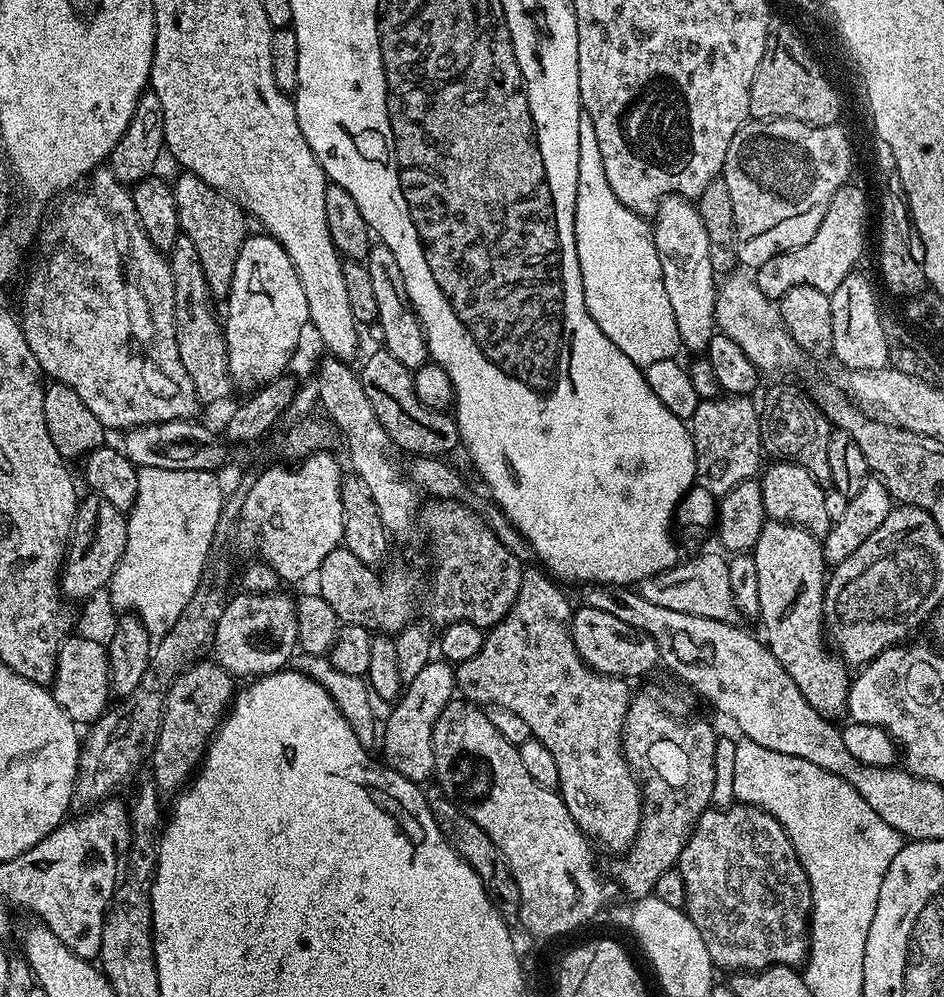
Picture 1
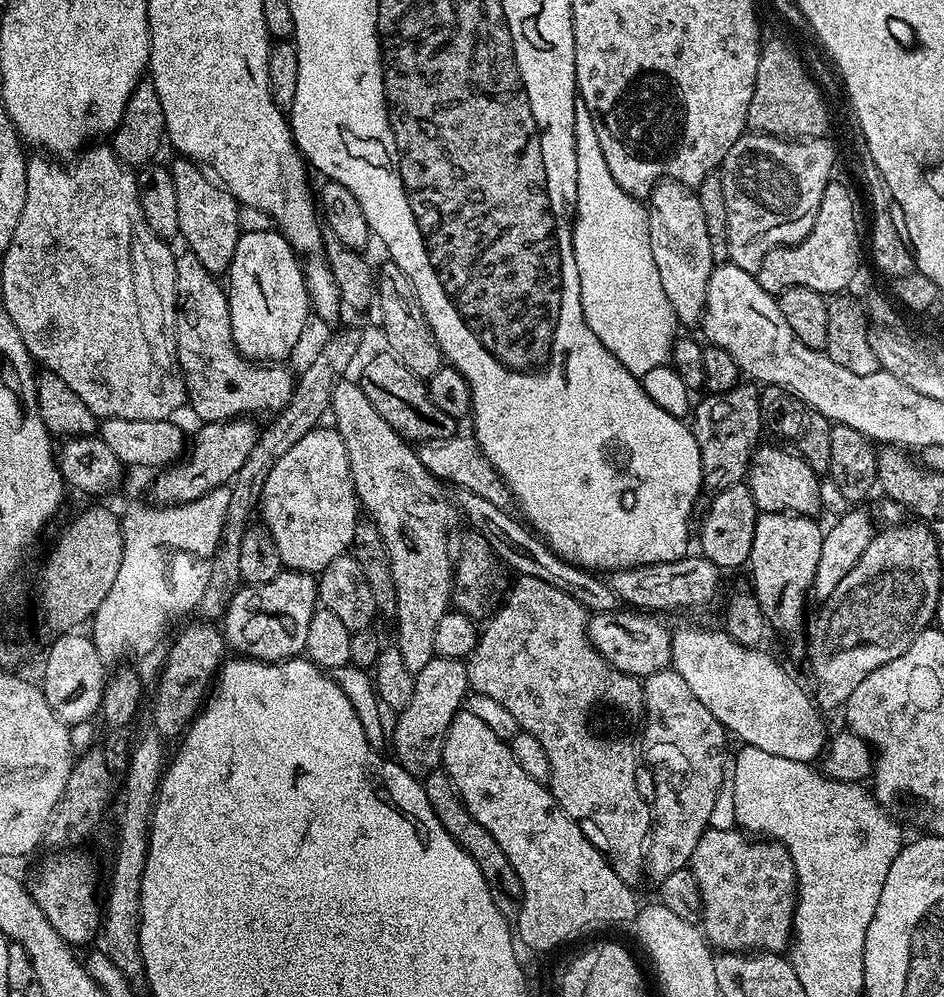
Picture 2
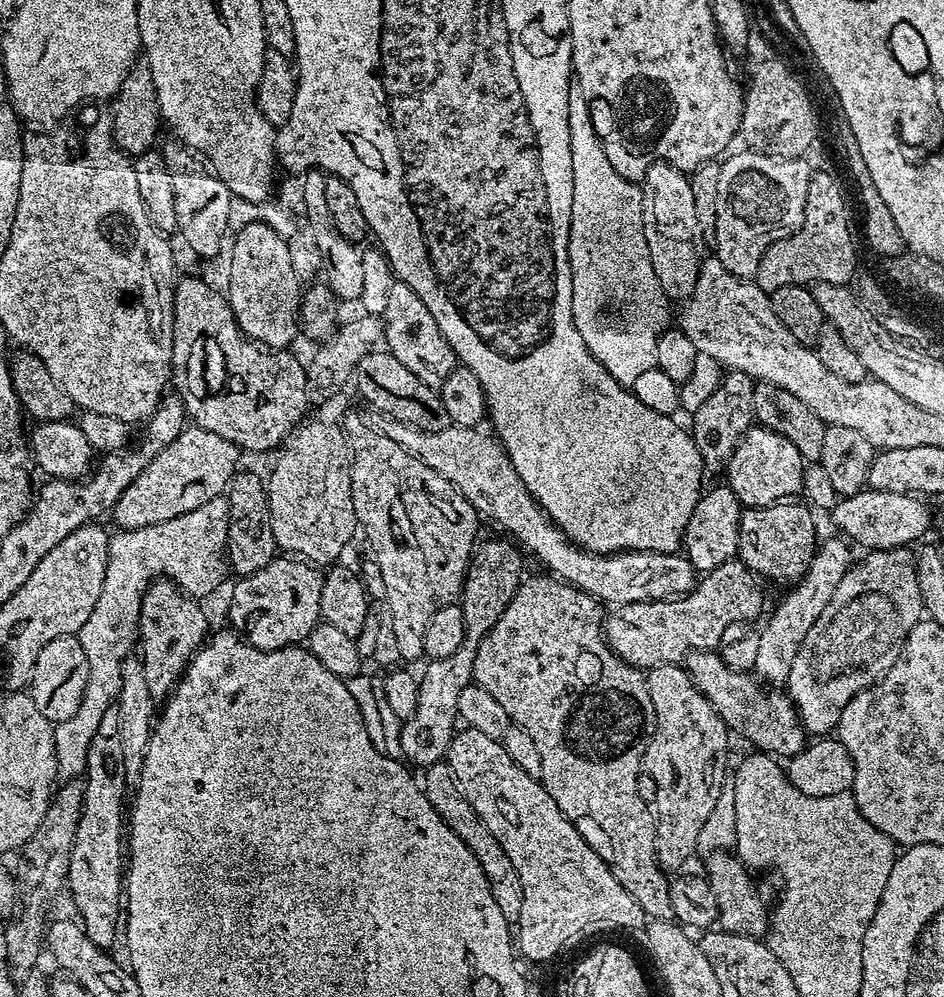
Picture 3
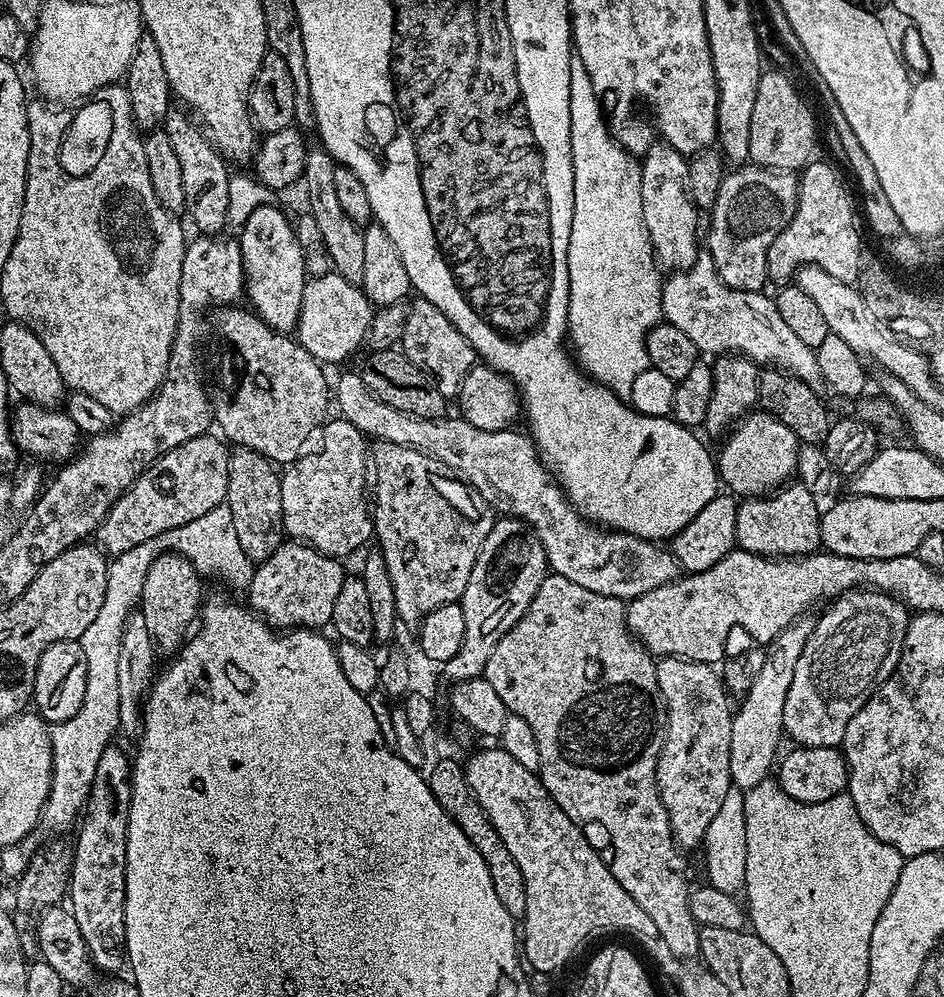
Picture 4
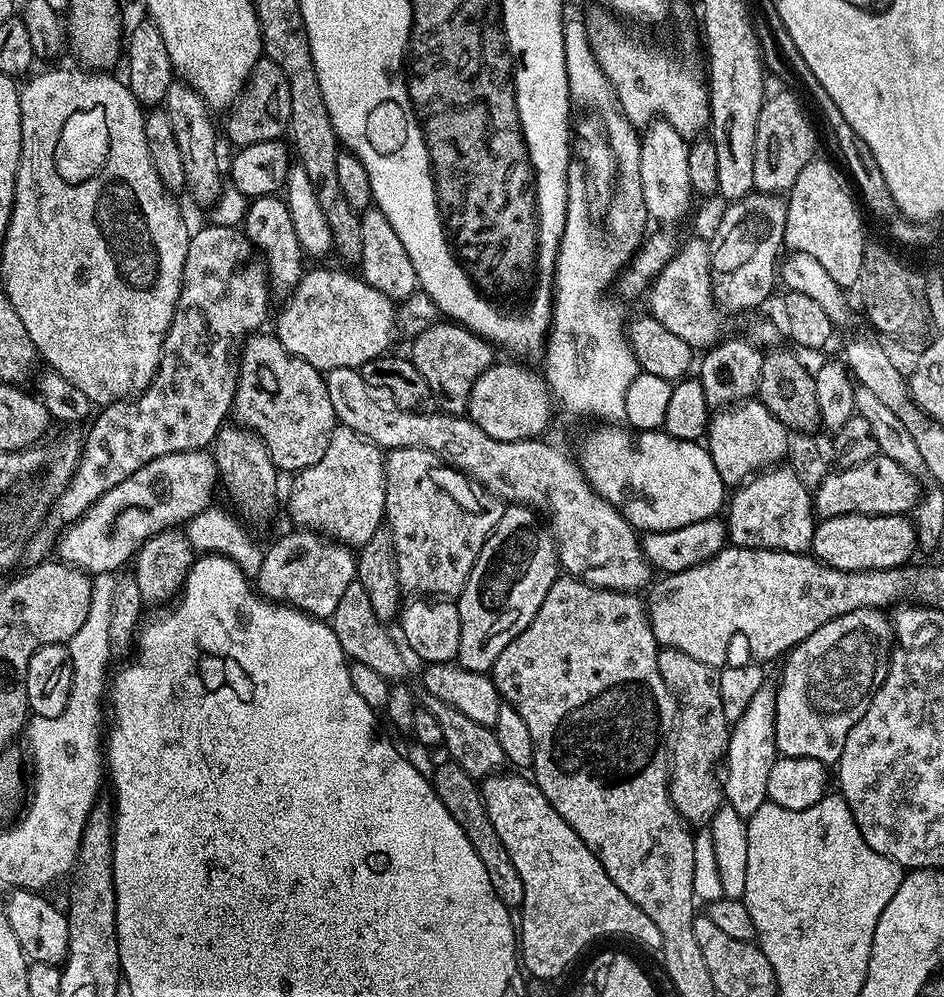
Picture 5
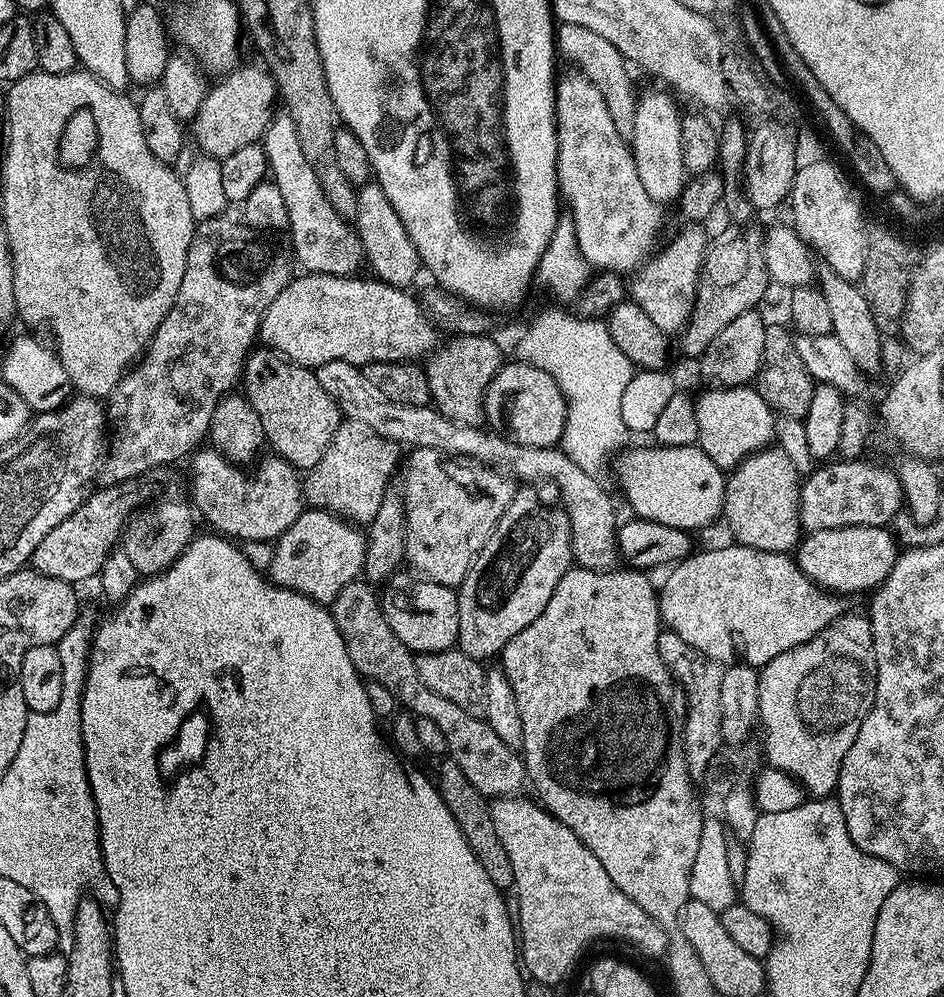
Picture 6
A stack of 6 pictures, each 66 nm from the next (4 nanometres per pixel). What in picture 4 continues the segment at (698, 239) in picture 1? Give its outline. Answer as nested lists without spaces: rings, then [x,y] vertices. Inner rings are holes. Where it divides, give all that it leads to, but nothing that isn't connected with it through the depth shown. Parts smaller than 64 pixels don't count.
[[[657,142],[643,153],[640,165],[640,177],[642,178],[642,218],[646,218],[646,230],[650,234],[652,250],[656,257],[656,263],[661,269],[669,273],[684,272],[694,266],[702,244],[696,241],[696,215],[698,209],[690,194],[690,170],[688,160],[678,150],[674,150],[669,144]]]

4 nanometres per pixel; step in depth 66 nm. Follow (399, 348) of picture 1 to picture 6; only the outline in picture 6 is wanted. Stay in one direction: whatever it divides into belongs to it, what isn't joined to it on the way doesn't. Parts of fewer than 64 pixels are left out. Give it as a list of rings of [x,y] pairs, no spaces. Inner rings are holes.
[[[453,335],[449,344],[441,343],[426,360],[428,395],[437,412],[471,428],[485,423],[484,395],[494,374],[505,363],[497,342],[491,336]]]

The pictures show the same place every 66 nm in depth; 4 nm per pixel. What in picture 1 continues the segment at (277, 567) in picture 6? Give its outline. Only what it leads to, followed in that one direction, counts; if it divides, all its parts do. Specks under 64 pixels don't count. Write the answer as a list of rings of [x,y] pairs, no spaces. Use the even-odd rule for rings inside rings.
[[[277,590],[270,594],[254,594],[253,592],[241,591],[240,596],[233,595],[228,604],[222,610],[222,618],[216,623],[216,643],[214,645],[214,659],[233,678],[259,678],[268,676],[271,672],[281,671],[288,659],[293,659],[298,645],[299,616],[296,613],[295,599],[290,598],[284,590]]]

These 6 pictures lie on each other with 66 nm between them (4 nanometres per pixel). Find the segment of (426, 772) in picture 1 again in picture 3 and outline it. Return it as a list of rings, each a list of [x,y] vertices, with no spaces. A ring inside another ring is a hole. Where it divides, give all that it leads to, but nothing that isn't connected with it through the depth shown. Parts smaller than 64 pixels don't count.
[[[503,539],[488,540],[485,544],[483,541],[475,549],[468,566],[468,574],[464,578],[462,593],[466,622],[464,644],[458,646],[457,652],[450,654],[450,658],[427,661],[428,669],[425,670],[424,676],[419,677],[418,706],[412,717],[399,725],[401,752],[399,755],[409,765],[420,764],[421,769],[426,769],[434,762],[447,757],[452,737],[458,731],[458,698],[462,695],[462,690],[466,690],[466,686],[473,683],[476,651],[484,635],[502,618],[502,614],[520,589],[521,581],[525,579],[525,553],[511,539]]]

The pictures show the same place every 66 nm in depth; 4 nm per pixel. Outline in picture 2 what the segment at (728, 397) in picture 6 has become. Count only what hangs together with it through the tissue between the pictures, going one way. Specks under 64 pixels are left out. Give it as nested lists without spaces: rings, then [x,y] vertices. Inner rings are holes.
[[[768,444],[753,452],[746,477],[750,494],[760,512],[793,512],[796,516],[815,517],[821,511],[821,477],[797,452],[784,448]]]

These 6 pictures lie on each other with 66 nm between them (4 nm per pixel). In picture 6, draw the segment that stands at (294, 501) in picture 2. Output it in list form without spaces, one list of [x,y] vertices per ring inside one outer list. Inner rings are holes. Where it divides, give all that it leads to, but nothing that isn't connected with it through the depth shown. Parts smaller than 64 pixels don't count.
[[[345,419],[338,426],[322,462],[303,477],[304,498],[311,507],[342,516],[357,525],[367,526],[382,506],[382,494],[393,483],[392,471],[401,463],[401,445],[382,438],[362,422]]]

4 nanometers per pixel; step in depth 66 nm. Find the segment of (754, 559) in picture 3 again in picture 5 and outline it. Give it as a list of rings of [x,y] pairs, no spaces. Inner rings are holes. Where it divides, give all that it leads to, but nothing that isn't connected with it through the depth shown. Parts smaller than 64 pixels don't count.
[[[773,466],[757,472],[751,480],[739,485],[726,504],[726,523],[729,541],[737,548],[769,548],[775,552],[807,553],[812,546],[818,517],[814,511],[814,496],[794,470],[787,466]]]

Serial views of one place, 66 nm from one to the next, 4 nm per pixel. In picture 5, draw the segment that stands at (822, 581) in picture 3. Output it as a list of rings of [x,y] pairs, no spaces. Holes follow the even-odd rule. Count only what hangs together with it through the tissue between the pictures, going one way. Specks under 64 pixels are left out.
[[[766,682],[758,694],[754,694],[750,706],[746,706],[746,714],[742,714],[742,718],[736,720],[730,728],[726,767],[722,772],[722,796],[727,807],[738,810],[738,814],[745,818],[752,816],[754,810],[758,810],[758,806],[768,800],[766,782],[770,782],[770,766],[774,766],[778,758],[775,721],[776,688]]]

